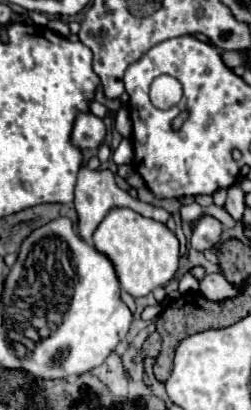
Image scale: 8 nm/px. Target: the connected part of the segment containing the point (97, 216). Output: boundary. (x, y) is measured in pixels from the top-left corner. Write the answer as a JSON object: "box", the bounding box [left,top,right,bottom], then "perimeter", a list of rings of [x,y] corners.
{"box":[75,165,169,243],"perimeter":[[[83,165],[79,169],[79,179],[77,179],[77,189],[75,189],[75,209],[77,209],[77,215],[79,215],[79,223],[77,223],[79,237],[83,241],[91,243],[93,231],[103,221],[103,217],[107,215],[107,211],[113,209],[113,207],[131,207],[133,211],[137,211],[137,213],[141,213],[145,217],[151,217],[155,221],[161,221],[161,223],[165,223],[169,219],[169,211],[157,209],[157,207],[153,207],[149,203],[143,203],[139,199],[133,199],[129,193],[125,193],[123,189],[119,189],[111,171],[91,171],[91,169],[87,169]]]}

